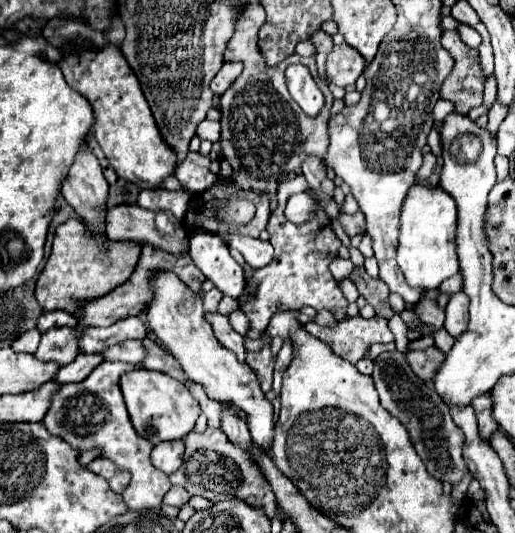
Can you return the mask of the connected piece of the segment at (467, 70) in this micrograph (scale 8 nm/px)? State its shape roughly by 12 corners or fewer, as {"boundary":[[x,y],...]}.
{"boundary":[[443,31],[441,45],[455,67],[441,99],[467,115],[483,103],[477,49],[457,31]]}

